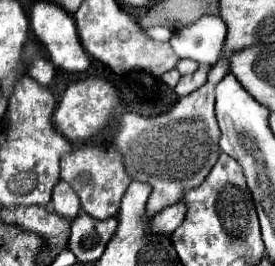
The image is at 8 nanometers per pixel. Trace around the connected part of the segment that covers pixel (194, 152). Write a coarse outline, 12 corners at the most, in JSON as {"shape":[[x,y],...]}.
{"shape":[[228,63],[182,75],[172,111],[142,117],[109,81],[71,83],[56,129],[112,125],[126,173],[156,215],[220,155],[214,87]]}

